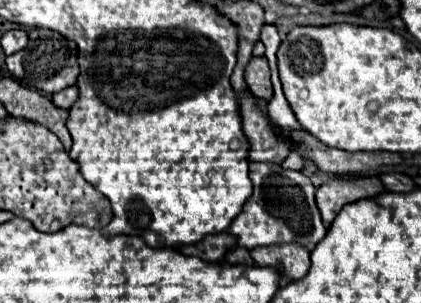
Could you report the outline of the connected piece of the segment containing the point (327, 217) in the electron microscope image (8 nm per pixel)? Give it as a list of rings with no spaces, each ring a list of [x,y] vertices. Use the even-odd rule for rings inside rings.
[[[352,178],[352,180],[332,180],[316,190],[316,204],[322,212],[324,222],[332,222],[342,206],[358,202],[362,198],[374,198],[386,192],[382,180],[378,178]]]

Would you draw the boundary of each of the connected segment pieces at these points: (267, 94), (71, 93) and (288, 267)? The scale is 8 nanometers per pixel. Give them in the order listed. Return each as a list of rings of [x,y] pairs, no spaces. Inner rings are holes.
[[[252,58],[248,68],[246,68],[246,84],[250,88],[250,92],[264,100],[270,102],[274,92],[272,92],[272,82],[270,82],[270,68],[266,58]]]
[[[68,86],[66,90],[60,90],[60,92],[56,92],[56,94],[52,96],[54,104],[56,104],[58,108],[62,108],[62,110],[68,110],[68,108],[76,102],[76,98],[78,98],[78,88],[76,88],[76,86]]]
[[[296,242],[258,246],[250,254],[258,266],[274,266],[292,280],[306,276],[310,270],[310,252]]]

